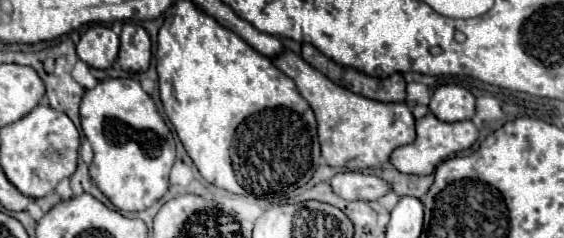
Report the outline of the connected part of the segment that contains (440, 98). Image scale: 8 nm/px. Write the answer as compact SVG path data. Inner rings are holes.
M439 86L429 100L429 112L443 122L471 120L475 114L475 98L461 86Z

